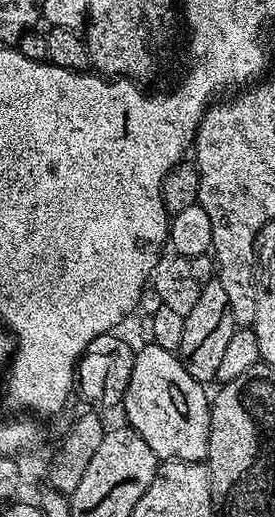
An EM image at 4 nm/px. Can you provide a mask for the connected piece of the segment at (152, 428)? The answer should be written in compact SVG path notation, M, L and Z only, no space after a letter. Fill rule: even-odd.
M149 342L146 348L138 347L133 358L131 370L131 382L125 391L123 409L128 427L134 428L151 446L151 450L157 456L158 461L182 460L183 462L201 462L209 449L209 405L210 393L205 393L206 385L200 380L191 378L187 370L181 364L181 357L176 352L163 350L163 346Z

